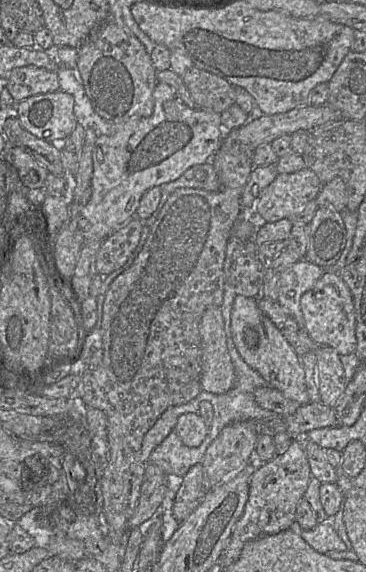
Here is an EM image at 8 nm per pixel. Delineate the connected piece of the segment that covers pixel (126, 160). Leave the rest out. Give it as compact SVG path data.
M159 82L153 90L154 108L147 118L133 118L116 123L106 134L97 137L92 151L93 174L91 178L92 194L85 206L78 206L74 201L70 205L70 218L75 221L85 242L104 240L130 219L136 217L136 211L143 194L154 186L161 186L179 178L190 167L211 161L219 149L225 131L221 125L221 114L201 108L184 108L176 115L164 112L164 103L173 101L174 90L168 84Z

